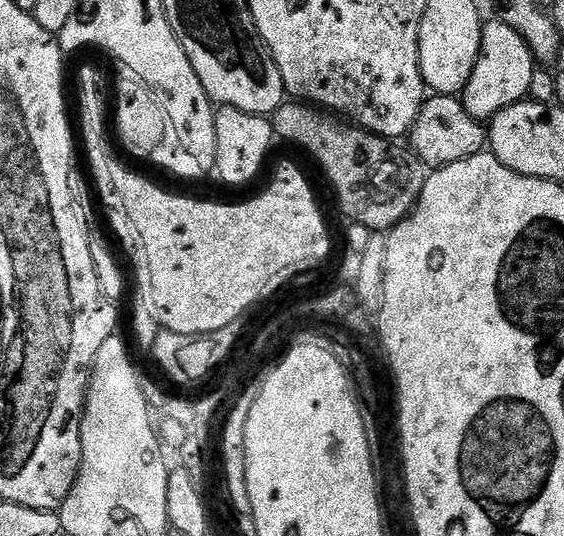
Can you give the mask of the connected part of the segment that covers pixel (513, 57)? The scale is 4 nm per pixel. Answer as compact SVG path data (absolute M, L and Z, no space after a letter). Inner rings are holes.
M501 19L483 24L479 59L474 65L470 81L464 86L460 100L470 117L486 123L502 109L512 104L523 102L530 89L533 73L538 70L535 55L525 39L516 30L510 28Z

